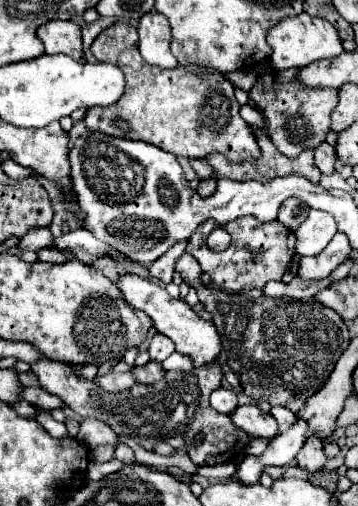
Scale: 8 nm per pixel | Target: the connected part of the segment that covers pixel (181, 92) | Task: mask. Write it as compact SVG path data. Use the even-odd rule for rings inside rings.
M116 22L98 34L92 44L92 54L98 62L112 62L124 72L126 92L110 106L90 108L84 118L88 130L116 138L144 140L184 158L204 158L210 152L220 152L230 162L242 164L260 156L254 134L240 116L234 86L216 70L192 72L190 66L162 70L144 64L138 52L138 32L124 22Z

